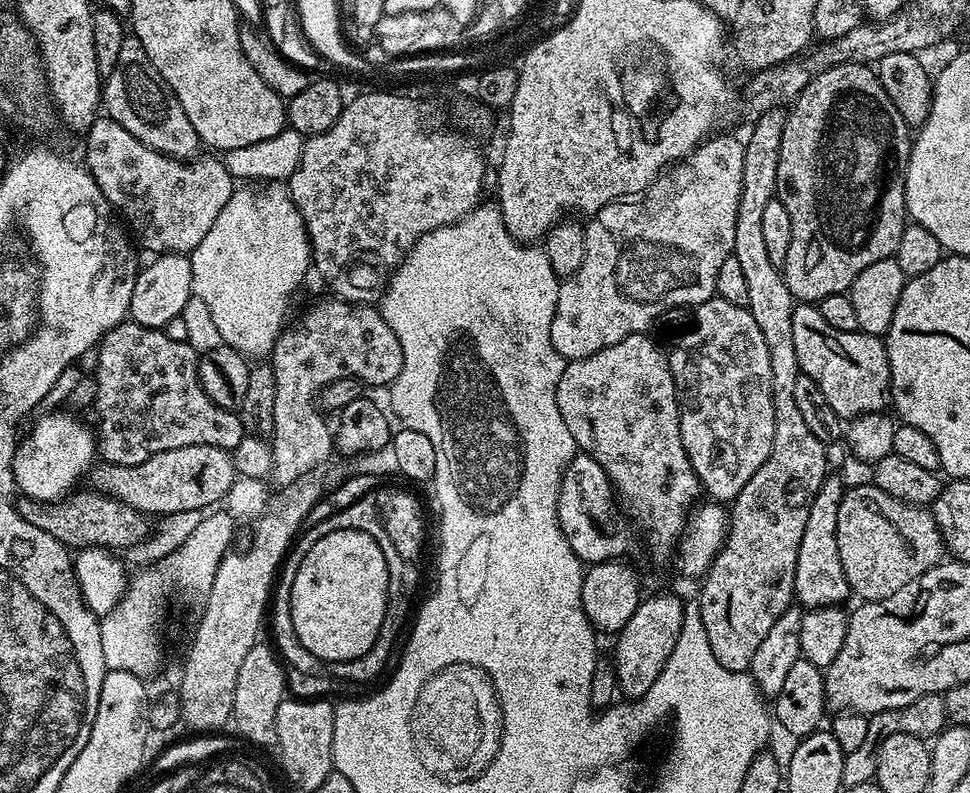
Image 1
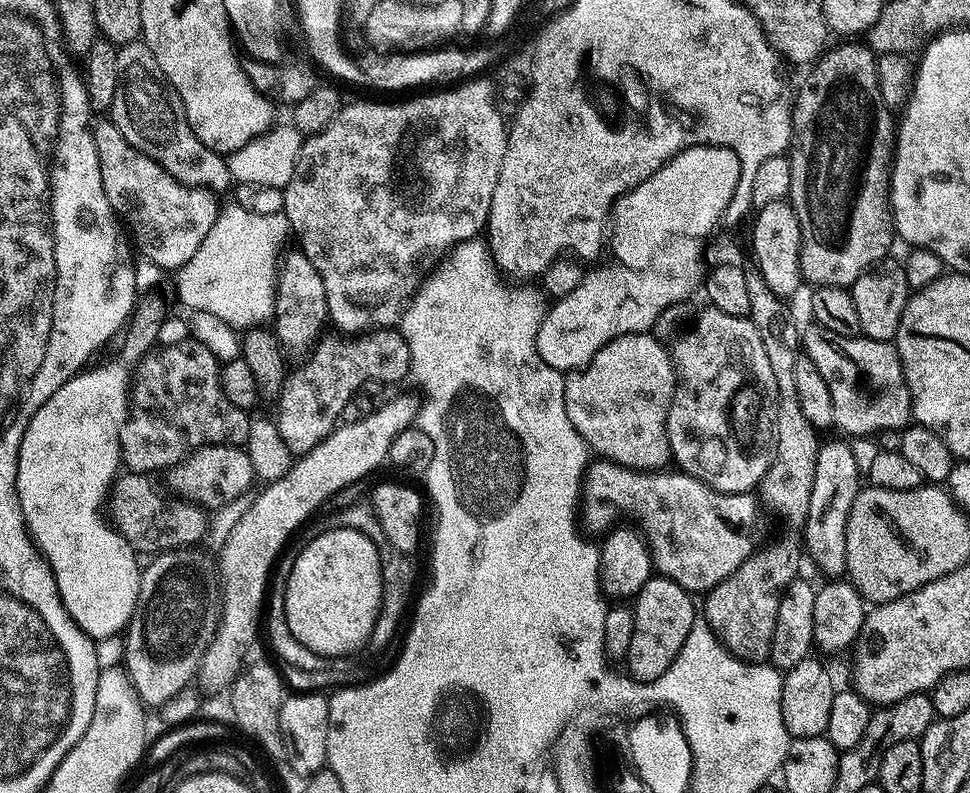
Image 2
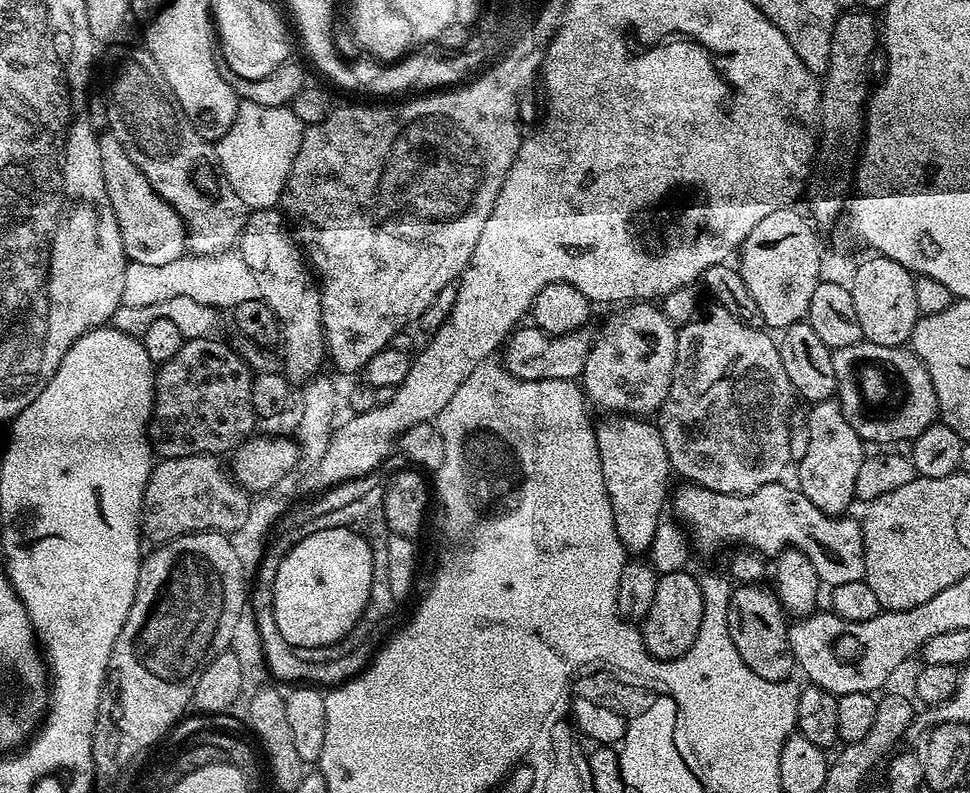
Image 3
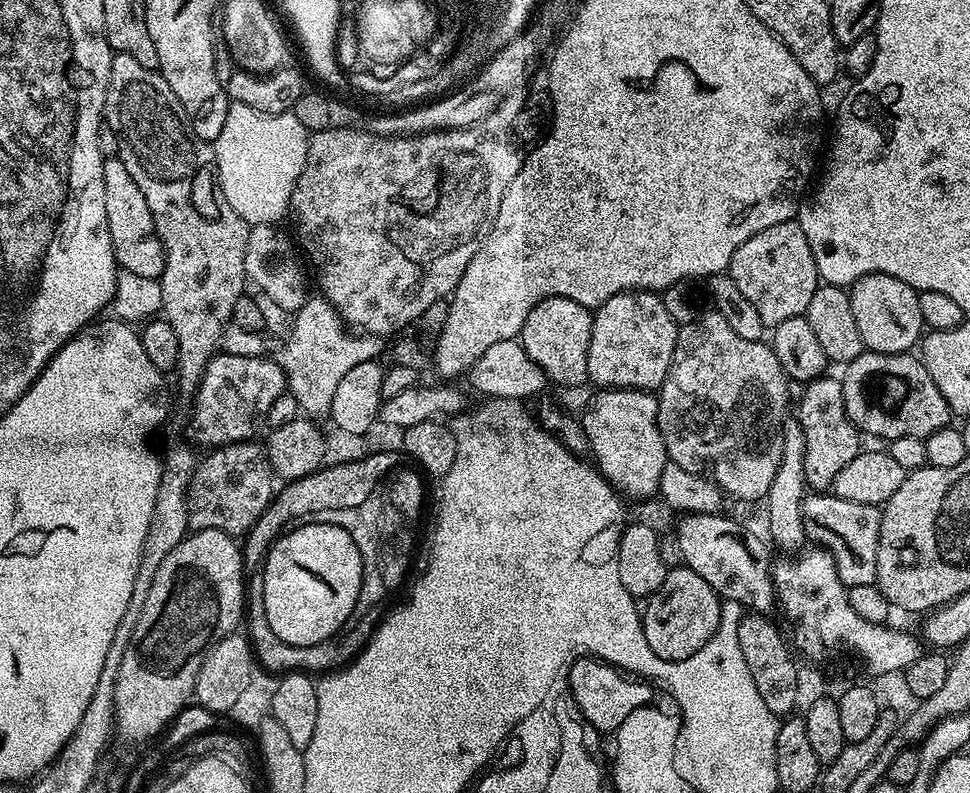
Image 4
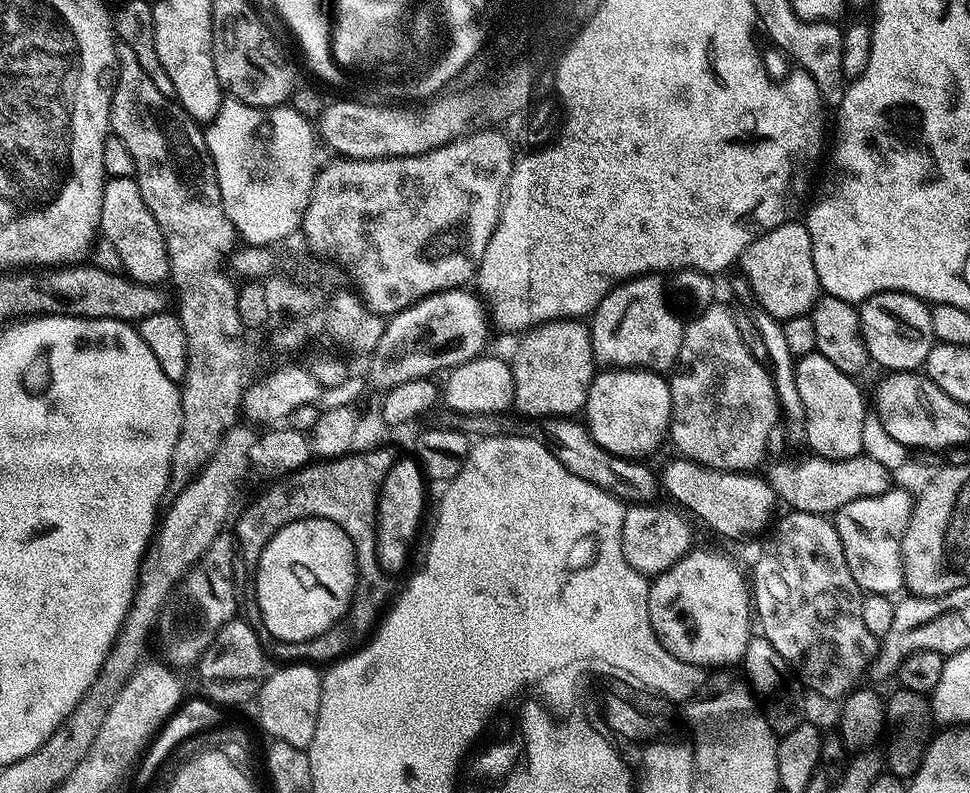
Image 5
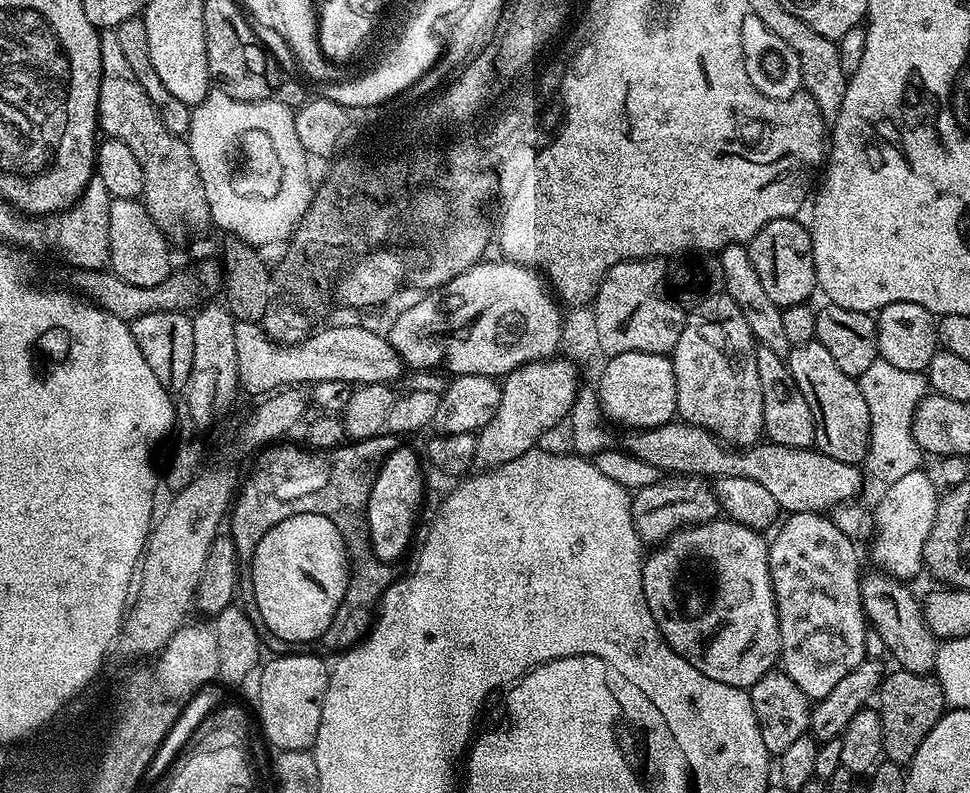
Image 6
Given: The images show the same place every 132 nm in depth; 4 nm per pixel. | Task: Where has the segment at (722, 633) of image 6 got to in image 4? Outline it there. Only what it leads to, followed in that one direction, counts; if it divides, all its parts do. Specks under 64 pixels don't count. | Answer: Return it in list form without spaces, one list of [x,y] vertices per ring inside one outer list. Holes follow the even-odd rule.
[[[683,566],[669,567],[662,586],[653,596],[647,597],[642,608],[644,633],[646,642],[650,642],[650,650],[663,660],[690,658],[690,654],[702,650],[718,630],[721,603],[719,594],[706,578],[698,578],[694,570]]]

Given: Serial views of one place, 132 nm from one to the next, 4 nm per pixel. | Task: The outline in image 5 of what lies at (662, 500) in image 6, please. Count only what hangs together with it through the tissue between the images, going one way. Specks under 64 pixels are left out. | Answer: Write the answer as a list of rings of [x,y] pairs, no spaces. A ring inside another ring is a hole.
[[[636,502],[624,513],[622,522],[622,550],[626,562],[646,578],[655,578],[674,562],[678,562],[693,547],[692,532],[679,516],[677,509],[659,508],[656,502]]]

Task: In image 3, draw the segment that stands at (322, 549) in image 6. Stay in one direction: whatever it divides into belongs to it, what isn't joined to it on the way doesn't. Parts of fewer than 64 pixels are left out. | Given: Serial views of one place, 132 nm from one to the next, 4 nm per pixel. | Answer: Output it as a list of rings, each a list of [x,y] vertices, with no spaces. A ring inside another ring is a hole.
[[[349,526],[344,528],[328,529],[325,532],[318,532],[309,537],[303,543],[297,545],[295,549],[287,556],[284,564],[280,568],[280,573],[276,579],[276,618],[277,624],[284,636],[297,649],[309,648],[309,653],[320,654],[323,648],[336,648],[339,644],[344,644],[356,632],[356,627],[360,628],[363,620],[363,615],[366,612],[367,603],[370,602],[371,590],[377,587],[378,584],[378,563],[376,561],[377,549],[372,548],[372,544],[360,532],[355,532],[355,527]]]

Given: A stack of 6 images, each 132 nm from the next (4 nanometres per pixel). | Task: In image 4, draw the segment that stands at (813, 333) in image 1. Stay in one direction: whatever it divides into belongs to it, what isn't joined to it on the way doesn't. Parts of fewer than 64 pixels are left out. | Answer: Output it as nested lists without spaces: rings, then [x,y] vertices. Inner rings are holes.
[[[865,351],[858,358],[851,360],[849,364],[843,365],[842,383],[844,385],[844,405],[846,414],[852,419],[853,424],[861,432],[869,432],[880,436],[885,442],[907,436],[926,438],[934,434],[934,430],[949,427],[953,419],[953,412],[942,398],[942,390],[934,386],[934,378],[926,370],[924,361],[919,355],[899,352],[898,354],[882,354],[881,352]]]

